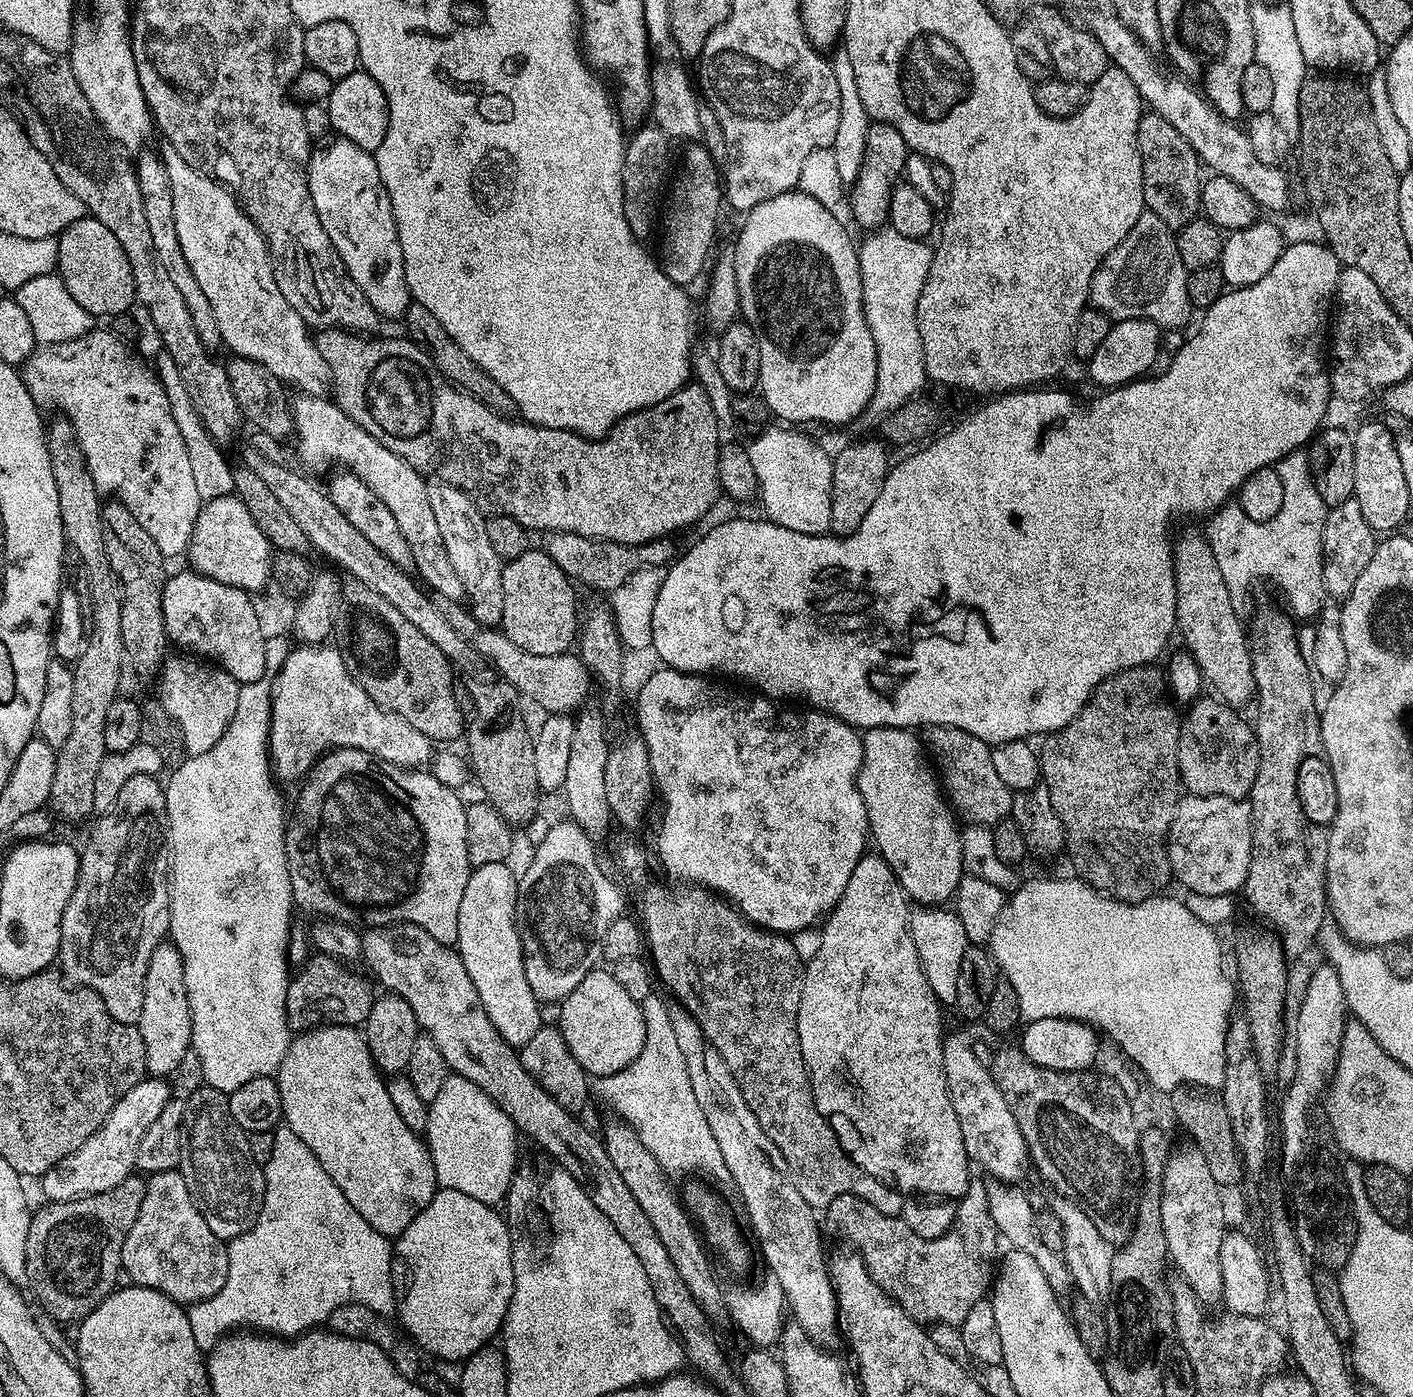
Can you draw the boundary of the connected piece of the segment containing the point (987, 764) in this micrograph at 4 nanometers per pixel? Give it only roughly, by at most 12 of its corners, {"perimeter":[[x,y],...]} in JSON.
{"perimeter":[[937,724],[922,740],[961,821],[991,826],[1014,793],[989,744]]}

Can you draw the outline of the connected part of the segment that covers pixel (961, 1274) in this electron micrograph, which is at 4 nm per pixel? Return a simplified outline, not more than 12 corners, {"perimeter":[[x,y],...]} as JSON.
{"perimeter":[[988,1190],[950,1230],[838,1194],[822,1224],[925,1326],[959,1326],[994,1280]]}

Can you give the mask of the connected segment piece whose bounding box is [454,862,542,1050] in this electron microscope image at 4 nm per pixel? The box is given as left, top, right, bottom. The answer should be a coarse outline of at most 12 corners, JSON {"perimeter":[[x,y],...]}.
{"perimeter":[[472,869],[454,945],[508,1045],[542,1027],[517,873]]}

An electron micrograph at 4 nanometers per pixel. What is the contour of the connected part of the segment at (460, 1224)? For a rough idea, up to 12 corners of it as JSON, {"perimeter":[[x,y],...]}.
{"perimeter":[[440,1188],[395,1237],[398,1324],[440,1362],[504,1327],[514,1232]]}

